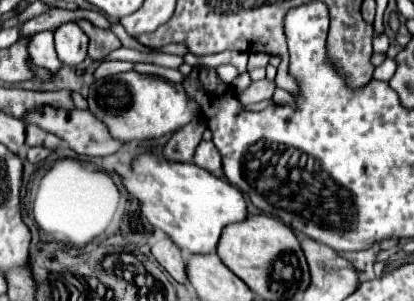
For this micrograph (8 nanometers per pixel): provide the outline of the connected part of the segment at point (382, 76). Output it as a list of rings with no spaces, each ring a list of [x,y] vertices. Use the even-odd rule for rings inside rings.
[[[387,58],[387,60],[385,60],[381,66],[377,66],[377,68],[375,68],[375,72],[373,72],[375,76],[373,76],[373,78],[389,82],[389,80],[393,78],[395,70],[397,70],[397,62],[393,62],[393,58]]]

